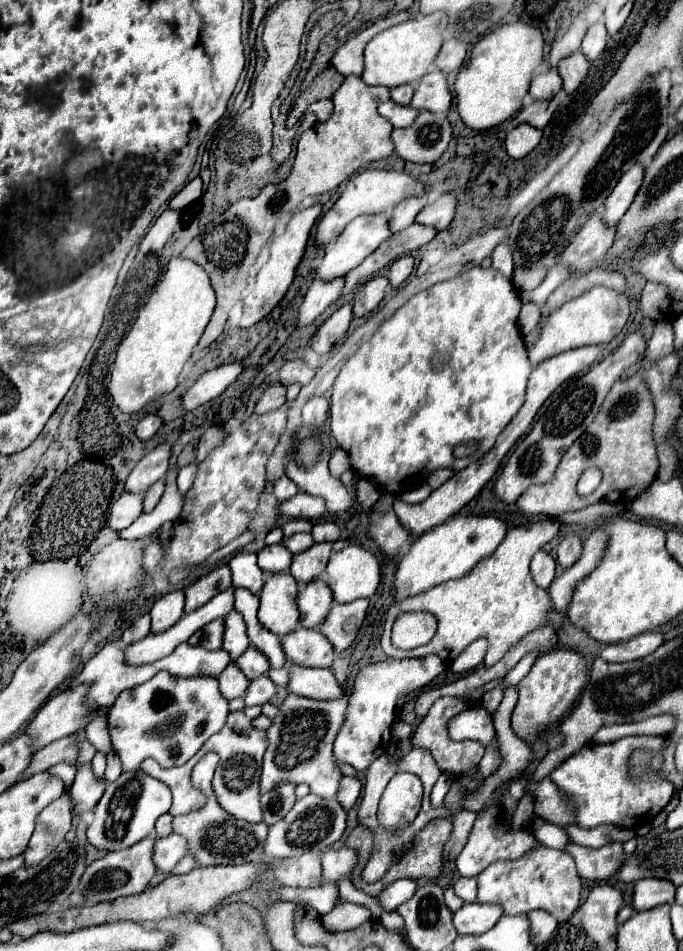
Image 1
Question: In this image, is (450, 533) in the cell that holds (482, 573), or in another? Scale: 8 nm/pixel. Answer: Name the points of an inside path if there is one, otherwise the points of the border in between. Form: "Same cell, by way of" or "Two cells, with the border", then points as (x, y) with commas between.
Two cells, with the border (427, 592), (427, 590), (439, 584), (466, 576), (480, 562), (480, 559), (493, 554), (499, 547), (499, 544), (505, 539), (509, 526)

